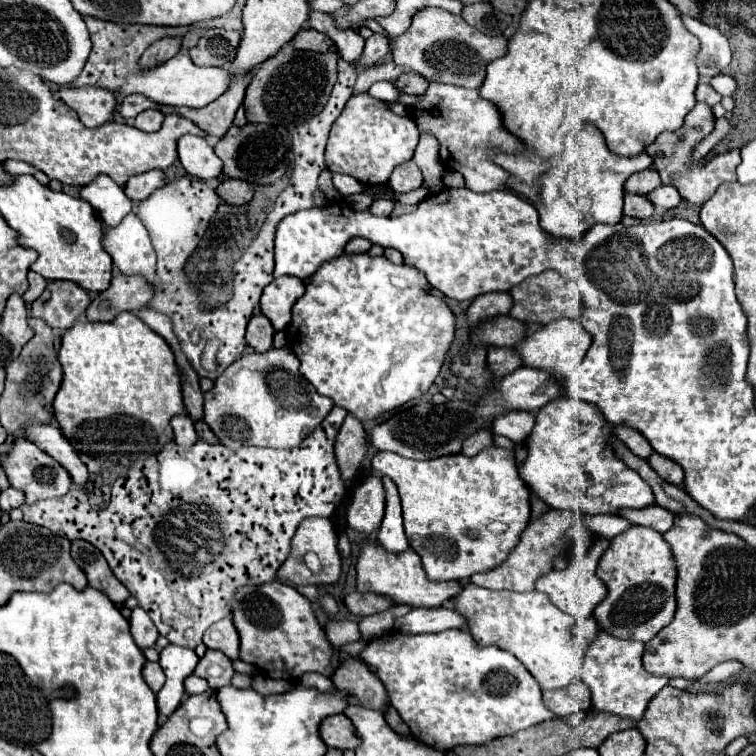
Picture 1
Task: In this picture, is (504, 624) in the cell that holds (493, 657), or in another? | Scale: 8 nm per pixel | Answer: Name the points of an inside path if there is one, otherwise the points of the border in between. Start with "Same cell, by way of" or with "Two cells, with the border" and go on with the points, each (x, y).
Two cells, with the border (466, 629), (480, 647), (497, 645), (497, 648), (506, 650), (513, 654), (513, 656), (516, 656), (540, 686)

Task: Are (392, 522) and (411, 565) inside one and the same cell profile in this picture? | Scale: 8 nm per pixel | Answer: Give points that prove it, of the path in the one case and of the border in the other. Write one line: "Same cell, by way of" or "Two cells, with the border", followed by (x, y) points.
Two cells, with the border (373, 538), (374, 541), (381, 548), (384, 548), (387, 552), (390, 552), (394, 555), (401, 555), (401, 552), (406, 552), (410, 547)

